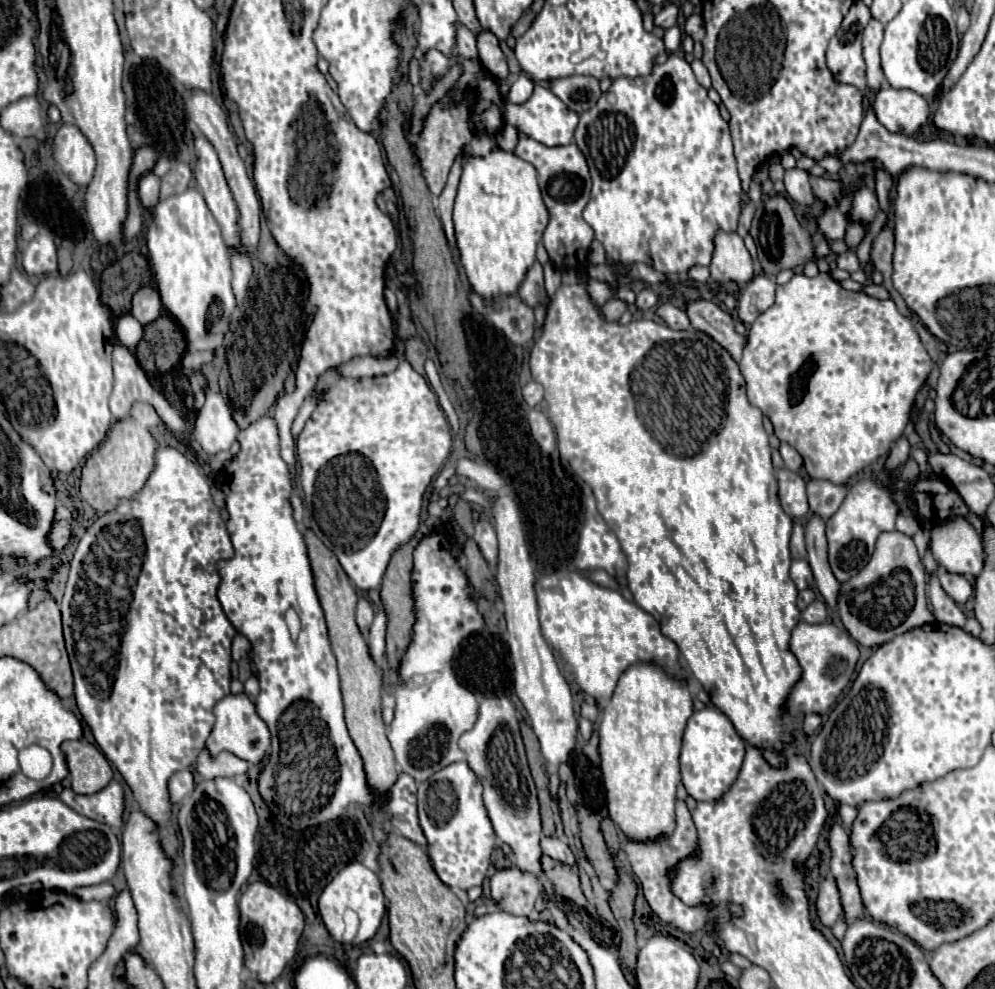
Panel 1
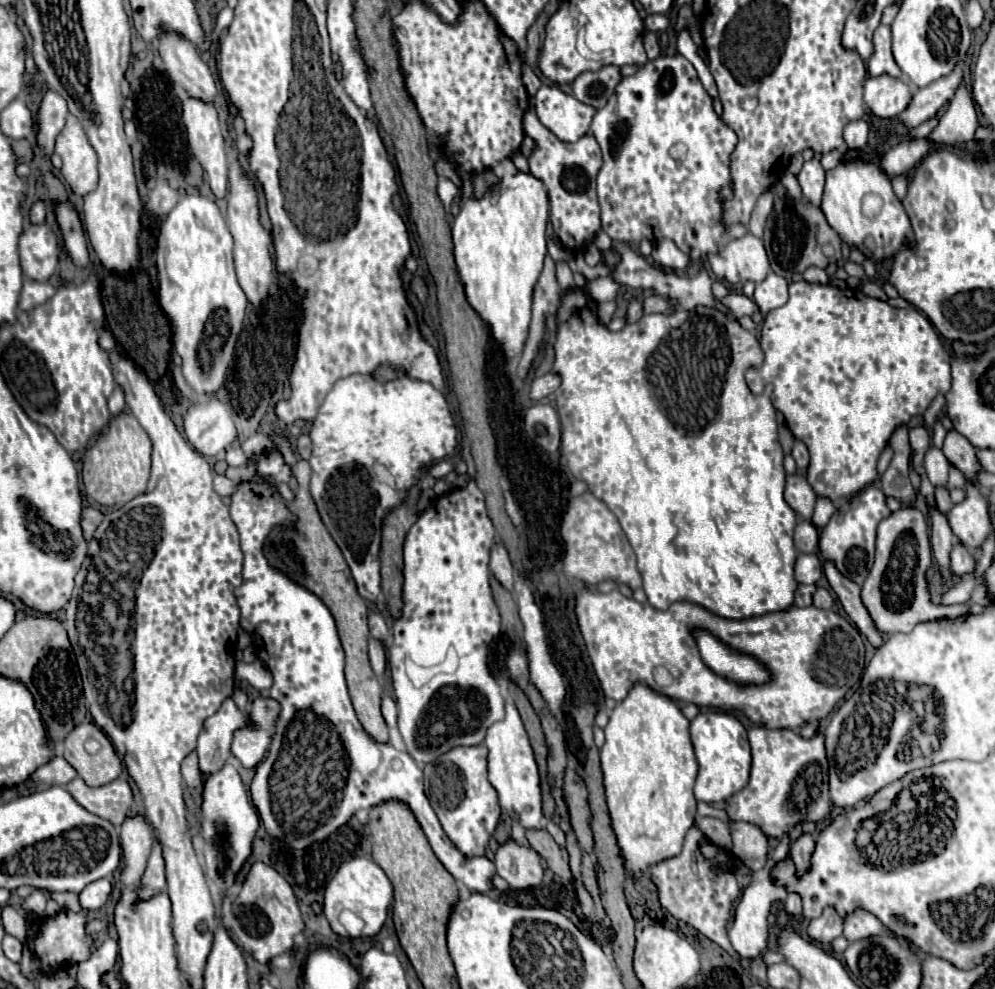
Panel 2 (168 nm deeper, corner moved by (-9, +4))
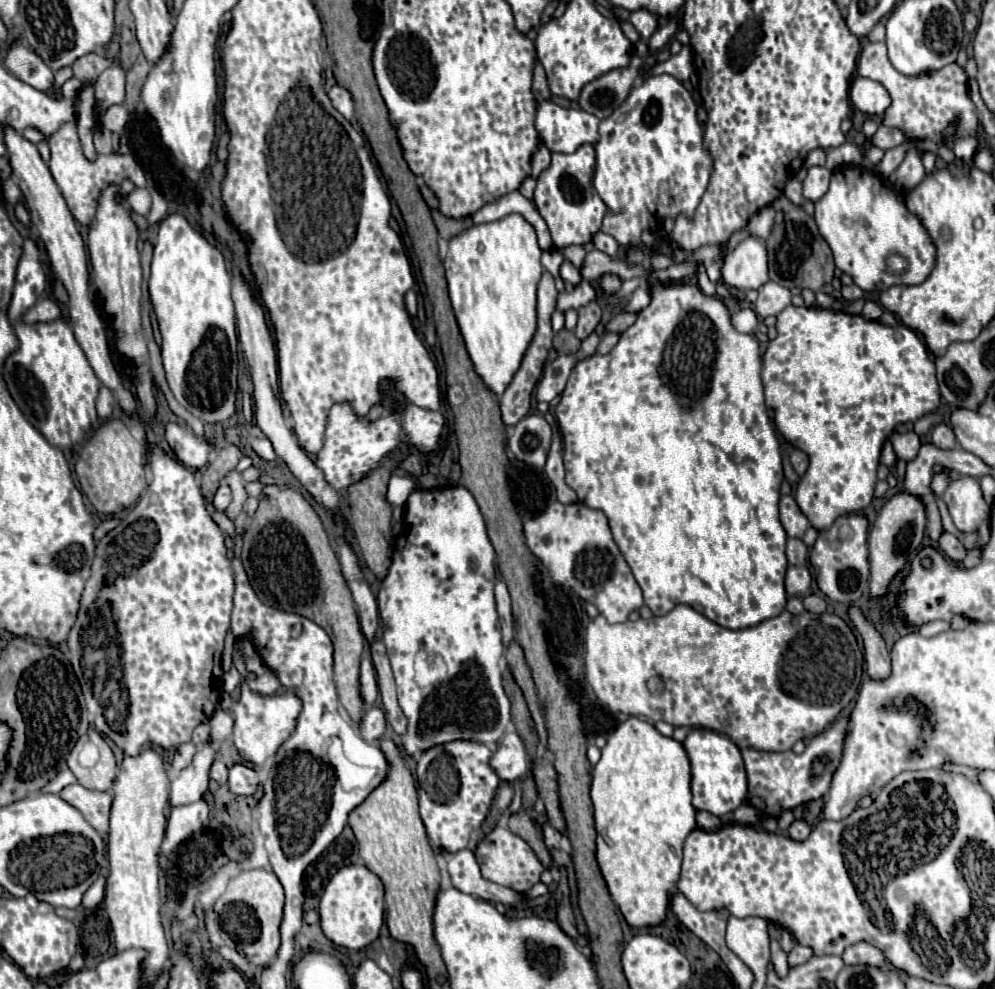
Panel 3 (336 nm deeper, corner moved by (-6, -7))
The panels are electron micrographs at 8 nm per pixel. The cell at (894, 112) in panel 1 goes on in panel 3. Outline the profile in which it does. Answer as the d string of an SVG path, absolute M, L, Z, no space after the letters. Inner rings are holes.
M856 76L852 78L850 84L850 96L852 96L852 104L872 116L882 116L884 110L890 106L890 96L886 92L886 88L874 80Z

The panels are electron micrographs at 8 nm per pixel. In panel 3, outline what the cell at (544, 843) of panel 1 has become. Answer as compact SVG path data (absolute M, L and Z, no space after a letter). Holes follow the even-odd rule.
M544 824L542 830L544 830L544 844L546 844L548 848L558 848L562 834L560 834L556 828L552 828L550 824Z

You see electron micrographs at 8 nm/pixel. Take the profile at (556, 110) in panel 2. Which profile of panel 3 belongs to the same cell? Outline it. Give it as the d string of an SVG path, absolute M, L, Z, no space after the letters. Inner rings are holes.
M540 102L536 112L536 128L550 152L570 154L582 144L598 142L600 120L584 110L562 108L554 102Z

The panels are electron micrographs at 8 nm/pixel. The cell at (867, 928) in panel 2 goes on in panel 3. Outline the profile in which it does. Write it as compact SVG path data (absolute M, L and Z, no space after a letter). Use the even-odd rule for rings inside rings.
M858 942L858 944L850 946L850 948L842 954L842 958L844 958L844 962L846 962L848 966L856 966L856 964L872 964L872 966L876 966L876 968L886 966L884 954L882 954L878 948L866 944L866 942Z

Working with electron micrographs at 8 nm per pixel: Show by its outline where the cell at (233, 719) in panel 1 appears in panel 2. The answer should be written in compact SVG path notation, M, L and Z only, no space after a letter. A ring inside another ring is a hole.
M231 697L223 701L221 709L205 721L203 731L199 733L197 755L203 773L217 773L227 763L227 759L231 757L229 747L233 741L233 733L247 727L249 723L249 713L241 711Z

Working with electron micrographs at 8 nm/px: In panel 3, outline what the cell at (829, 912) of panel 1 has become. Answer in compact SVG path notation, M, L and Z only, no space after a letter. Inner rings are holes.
M796 944L796 946L790 950L790 954L788 954L788 966L790 966L790 968L800 966L800 964L808 962L810 958L812 958L812 950L806 948L806 946L798 946L798 944Z

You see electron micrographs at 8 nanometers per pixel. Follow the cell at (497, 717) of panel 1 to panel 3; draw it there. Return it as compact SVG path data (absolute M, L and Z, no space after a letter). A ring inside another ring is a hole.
M514 732L506 734L500 740L500 746L494 750L490 764L502 780L506 782L522 780L528 770L528 756L526 756L520 736Z

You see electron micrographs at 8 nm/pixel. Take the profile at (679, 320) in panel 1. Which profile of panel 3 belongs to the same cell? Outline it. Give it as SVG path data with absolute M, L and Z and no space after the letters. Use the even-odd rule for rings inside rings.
M620 312L616 314L606 326L604 326L604 332L614 332L614 334L622 334L632 322L636 320L636 314L628 314L628 312Z

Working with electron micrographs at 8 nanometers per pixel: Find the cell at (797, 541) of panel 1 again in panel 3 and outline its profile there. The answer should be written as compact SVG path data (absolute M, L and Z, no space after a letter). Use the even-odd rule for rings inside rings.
M790 538L790 540L788 540L788 546L786 546L786 556L788 556L788 564L792 564L792 566L806 564L808 548L804 546L804 542L802 542L802 540Z

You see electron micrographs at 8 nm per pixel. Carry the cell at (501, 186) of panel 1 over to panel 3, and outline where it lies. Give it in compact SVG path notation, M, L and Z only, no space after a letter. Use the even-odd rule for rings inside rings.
M510 214L492 224L472 226L470 230L464 230L450 240L444 268L452 308L468 356L474 364L474 372L496 396L502 396L504 388L512 382L512 376L516 374L516 368L520 368L520 360L524 358L524 352L536 332L536 286L542 276L540 254L542 250L538 246L534 228L520 214Z

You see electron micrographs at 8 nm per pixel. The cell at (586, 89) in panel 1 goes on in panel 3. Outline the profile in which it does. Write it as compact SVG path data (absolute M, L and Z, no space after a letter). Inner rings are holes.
M634 55L628 68L614 68L612 72L606 72L604 76L586 84L578 100L580 108L598 118L608 118L626 100L642 65L643 60Z

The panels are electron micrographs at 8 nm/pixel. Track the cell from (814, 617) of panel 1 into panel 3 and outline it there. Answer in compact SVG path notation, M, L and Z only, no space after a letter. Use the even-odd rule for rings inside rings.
M806 594L806 596L802 598L802 602L804 602L804 608L806 608L808 612L822 614L822 612L826 610L826 602L824 602L824 598L820 598L820 596L816 596L816 594Z

